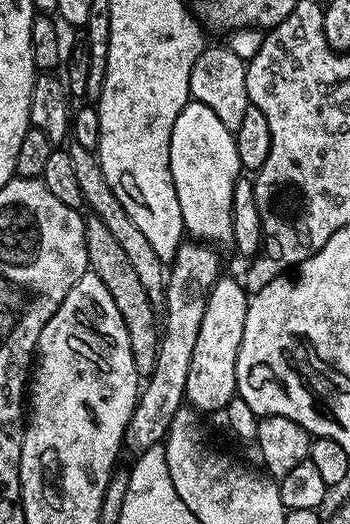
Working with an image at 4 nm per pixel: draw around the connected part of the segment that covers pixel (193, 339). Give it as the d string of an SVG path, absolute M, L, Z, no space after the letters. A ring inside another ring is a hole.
M184 242L179 245L175 257L169 261L169 271L166 273L166 309L161 316L161 335L159 338L159 349L157 350L157 366L153 366L153 374L146 377L145 383L142 385L139 393L139 400L135 403L135 409L129 418L129 426L123 435L123 448L126 449L126 451L131 451L130 455L132 457L139 456L145 450L149 450L153 446L163 444L167 439L167 431L171 428L173 414L177 414L177 410L184 407L185 397L187 395L187 383L189 382L189 362L193 362L193 350L197 346L197 334L201 330L201 321L205 318L205 306L209 302L215 281L220 279L221 276L221 271L219 272L219 256L215 252L218 251L210 244L204 244L202 242Z

